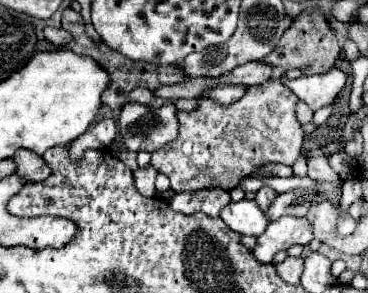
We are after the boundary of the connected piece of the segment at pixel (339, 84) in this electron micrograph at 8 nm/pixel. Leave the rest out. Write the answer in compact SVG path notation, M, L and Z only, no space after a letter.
M331 68L325 74L317 76L299 76L295 80L279 78L287 88L293 90L293 94L303 100L311 110L319 110L323 106L329 106L335 102L337 94L345 86L347 76L339 68Z

